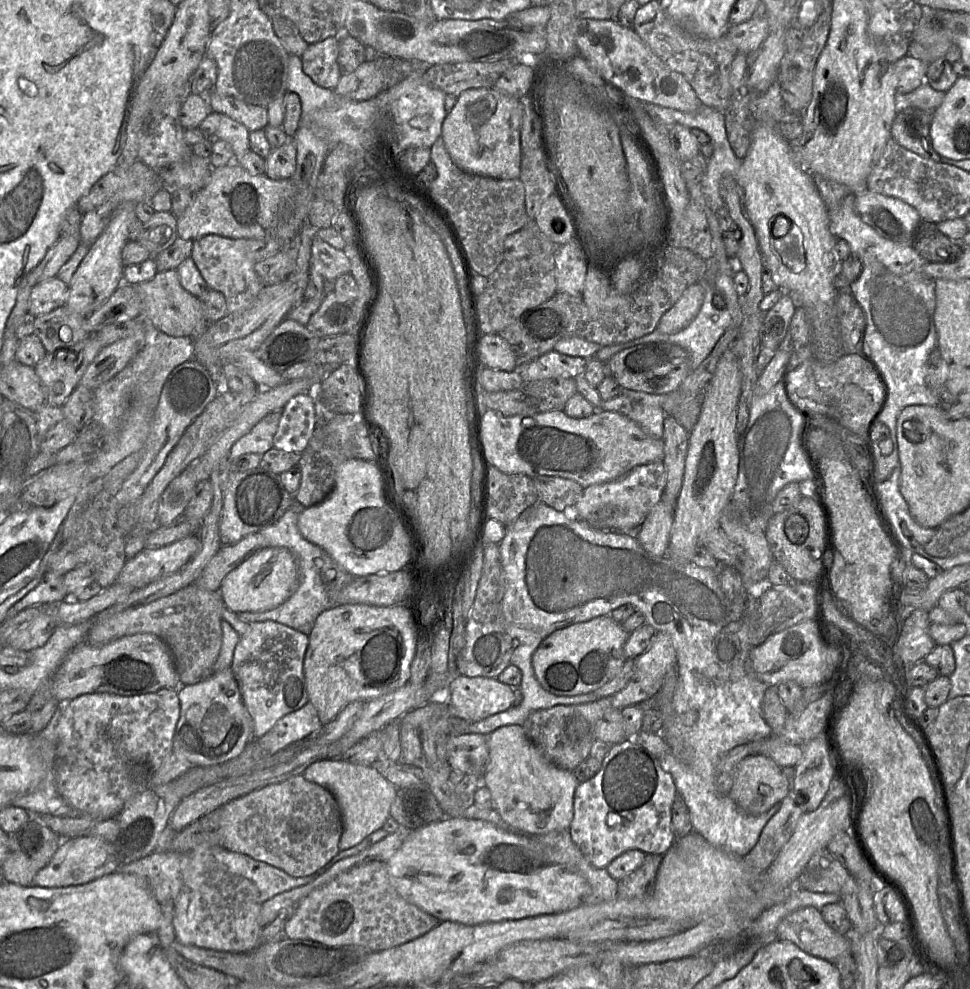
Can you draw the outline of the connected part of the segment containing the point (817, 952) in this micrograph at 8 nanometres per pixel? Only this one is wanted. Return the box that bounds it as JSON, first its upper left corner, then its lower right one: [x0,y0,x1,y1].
[776,906,851,965]

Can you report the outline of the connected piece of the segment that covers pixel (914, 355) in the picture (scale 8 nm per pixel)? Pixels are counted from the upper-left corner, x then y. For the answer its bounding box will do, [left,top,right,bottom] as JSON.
[810,174,938,444]

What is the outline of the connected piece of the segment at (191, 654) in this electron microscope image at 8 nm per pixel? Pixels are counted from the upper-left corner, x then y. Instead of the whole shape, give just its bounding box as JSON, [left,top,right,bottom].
[86,583,225,685]

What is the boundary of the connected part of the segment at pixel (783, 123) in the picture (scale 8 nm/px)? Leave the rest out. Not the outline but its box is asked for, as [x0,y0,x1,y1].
[724,81,802,160]

